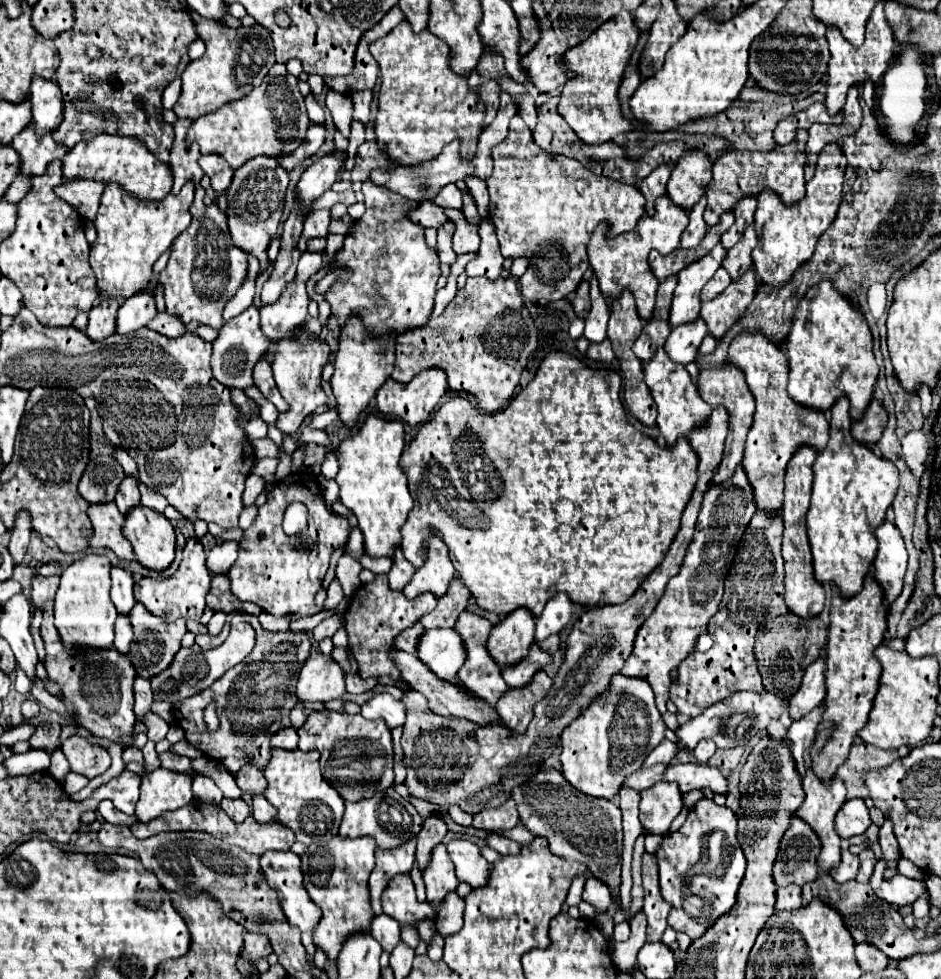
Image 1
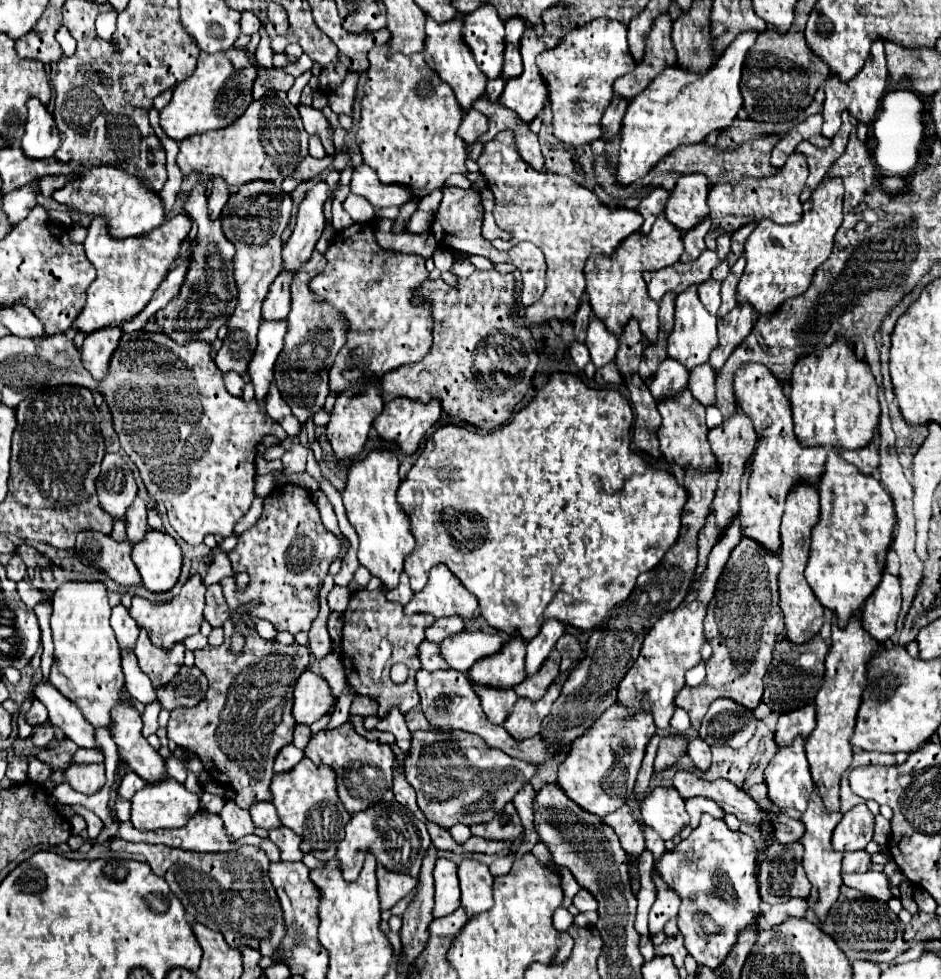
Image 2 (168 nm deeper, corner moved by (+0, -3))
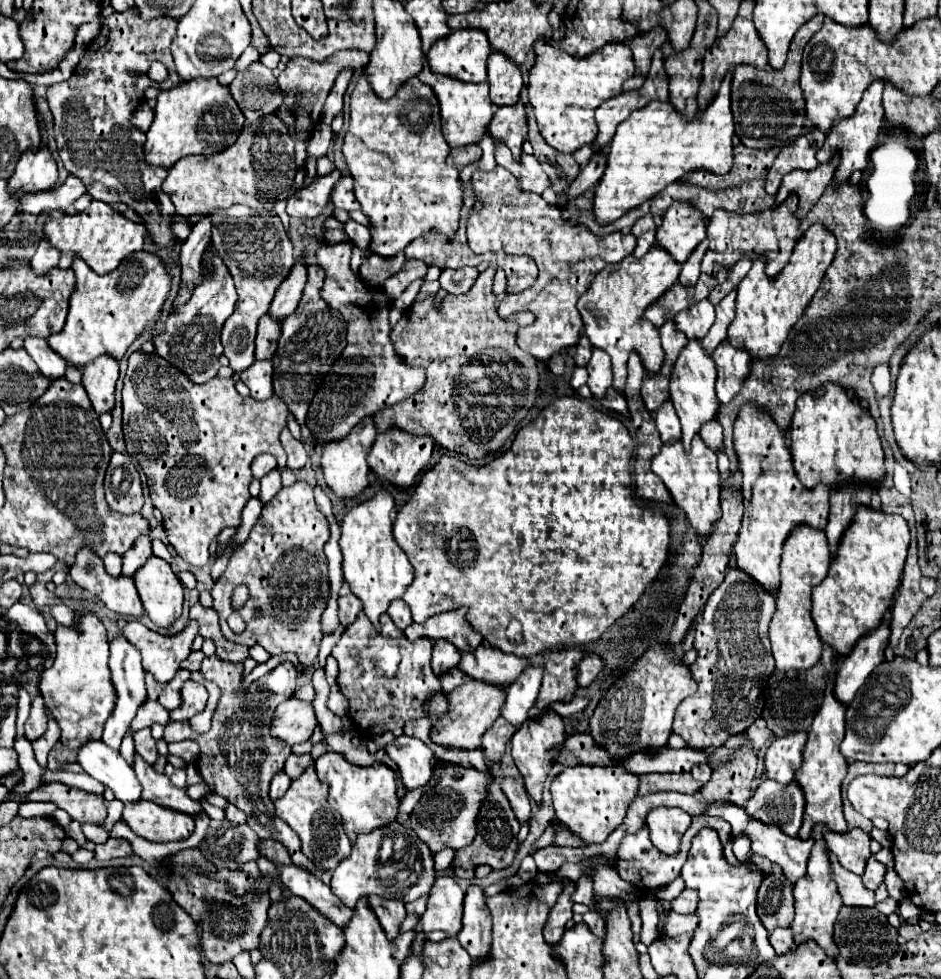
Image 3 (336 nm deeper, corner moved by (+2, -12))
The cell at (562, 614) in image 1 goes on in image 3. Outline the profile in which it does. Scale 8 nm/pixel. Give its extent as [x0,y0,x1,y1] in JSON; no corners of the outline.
[500,667,542,727]

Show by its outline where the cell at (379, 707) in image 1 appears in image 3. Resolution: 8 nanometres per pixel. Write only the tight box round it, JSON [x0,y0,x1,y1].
[386,735,434,791]

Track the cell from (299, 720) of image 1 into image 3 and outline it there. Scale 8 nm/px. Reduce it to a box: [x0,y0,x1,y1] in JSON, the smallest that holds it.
[284,753,312,779]

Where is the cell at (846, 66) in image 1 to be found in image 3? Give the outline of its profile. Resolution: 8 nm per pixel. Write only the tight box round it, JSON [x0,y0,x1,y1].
[818,81,884,183]

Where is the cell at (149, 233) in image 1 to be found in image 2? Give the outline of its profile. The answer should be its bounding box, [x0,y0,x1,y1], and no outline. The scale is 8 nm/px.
[74,214,192,334]

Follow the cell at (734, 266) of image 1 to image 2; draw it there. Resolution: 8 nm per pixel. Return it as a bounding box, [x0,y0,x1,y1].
[718,256,746,318]

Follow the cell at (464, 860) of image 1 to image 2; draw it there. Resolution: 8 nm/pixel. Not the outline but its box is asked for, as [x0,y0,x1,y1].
[458,858,494,918]

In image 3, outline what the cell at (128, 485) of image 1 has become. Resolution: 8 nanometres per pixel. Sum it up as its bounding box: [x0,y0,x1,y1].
[122,537,152,577]

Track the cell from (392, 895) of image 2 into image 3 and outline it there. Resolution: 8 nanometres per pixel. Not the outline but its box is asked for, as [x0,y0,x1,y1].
[368,897,406,941]

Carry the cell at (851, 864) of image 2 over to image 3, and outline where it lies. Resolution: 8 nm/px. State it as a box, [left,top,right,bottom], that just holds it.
[862,857,886,891]

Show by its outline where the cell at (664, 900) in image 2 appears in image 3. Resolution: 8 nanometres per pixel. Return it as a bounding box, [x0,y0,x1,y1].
[672,889,698,913]

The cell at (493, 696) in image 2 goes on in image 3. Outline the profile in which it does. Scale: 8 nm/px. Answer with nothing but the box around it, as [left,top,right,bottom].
[482,717,516,763]

